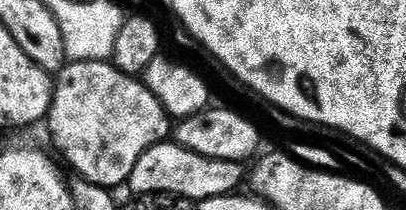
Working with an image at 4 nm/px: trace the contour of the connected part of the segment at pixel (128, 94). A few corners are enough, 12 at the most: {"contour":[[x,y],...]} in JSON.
{"contour":[[110,61],[58,71],[45,126],[74,173],[130,179],[173,122]]}

